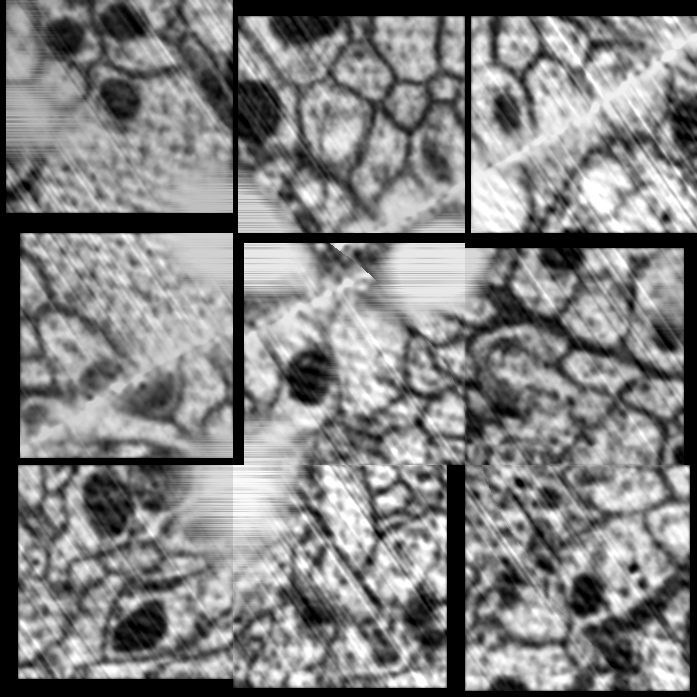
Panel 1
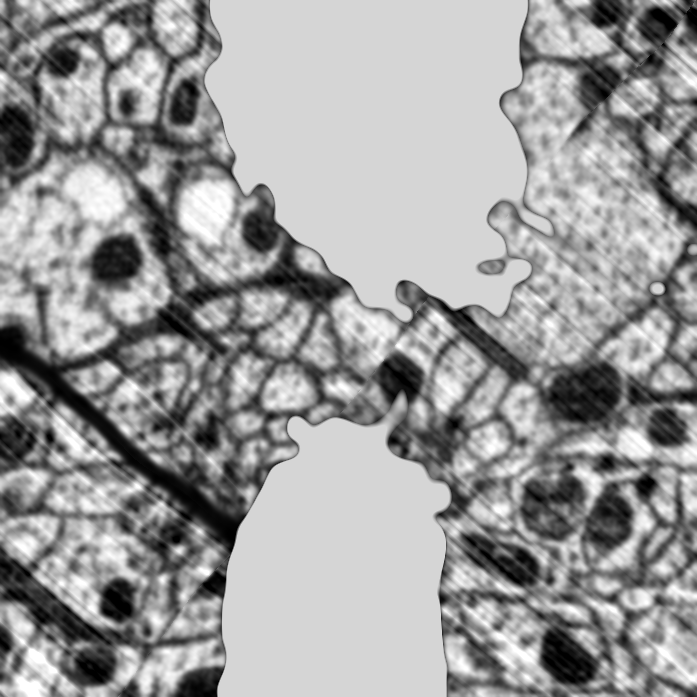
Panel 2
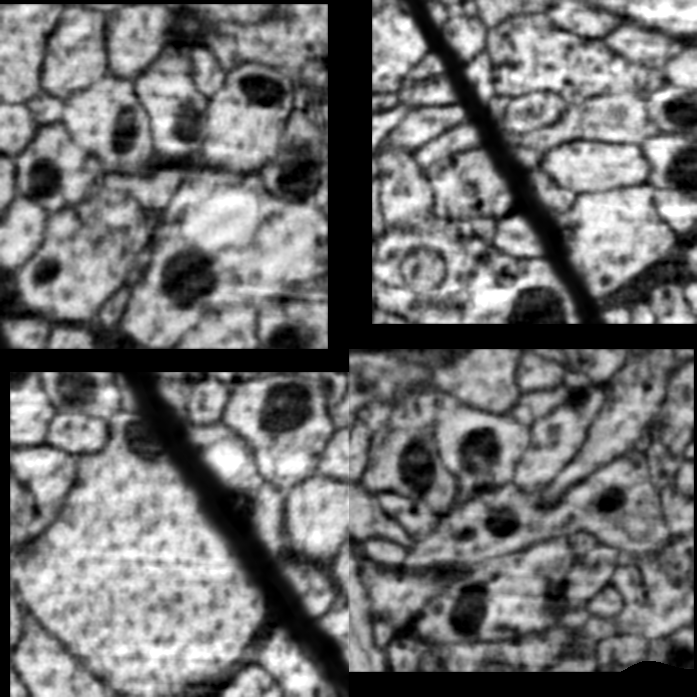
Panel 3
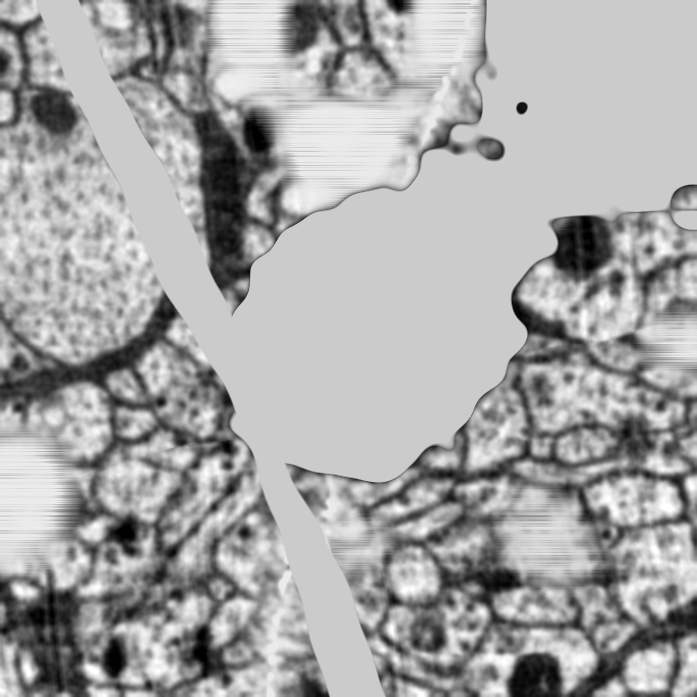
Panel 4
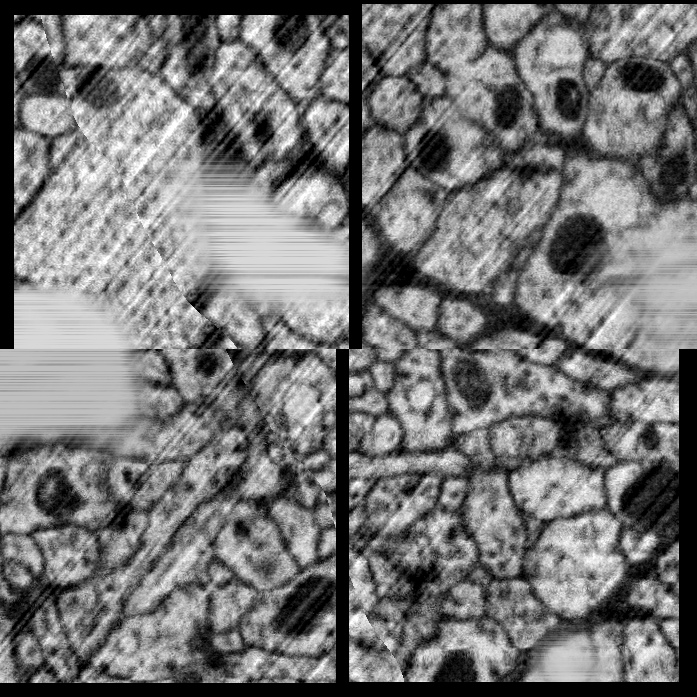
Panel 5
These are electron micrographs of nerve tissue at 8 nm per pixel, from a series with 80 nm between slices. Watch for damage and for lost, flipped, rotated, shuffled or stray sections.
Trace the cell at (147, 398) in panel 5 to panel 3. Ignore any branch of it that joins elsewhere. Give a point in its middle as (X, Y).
(535, 374)

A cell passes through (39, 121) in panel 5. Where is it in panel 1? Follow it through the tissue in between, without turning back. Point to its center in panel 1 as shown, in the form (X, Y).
(62, 82)

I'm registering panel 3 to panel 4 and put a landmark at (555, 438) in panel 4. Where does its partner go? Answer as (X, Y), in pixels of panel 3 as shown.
(510, 104)

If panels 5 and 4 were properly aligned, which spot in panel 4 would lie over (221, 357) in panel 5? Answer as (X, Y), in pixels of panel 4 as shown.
(188, 376)

